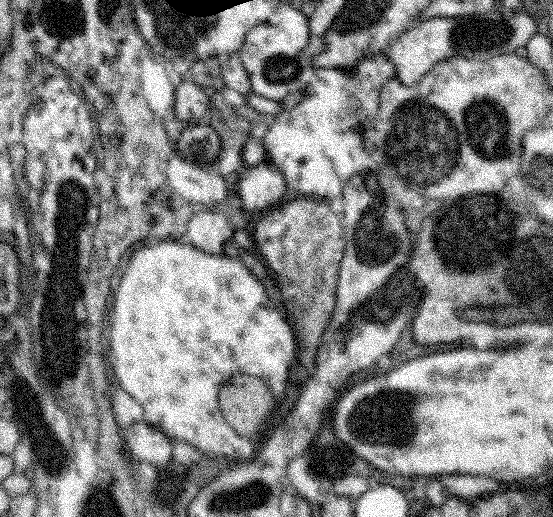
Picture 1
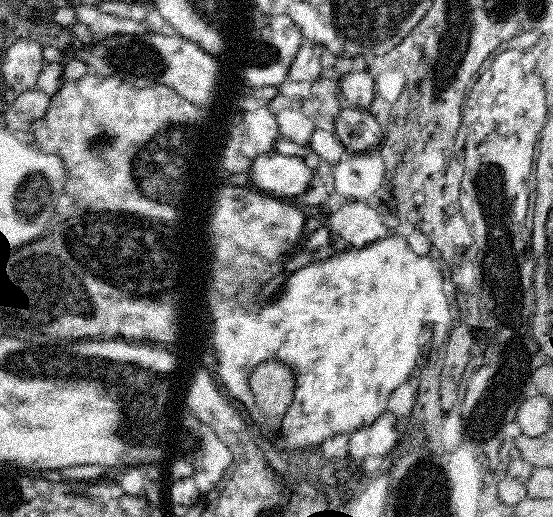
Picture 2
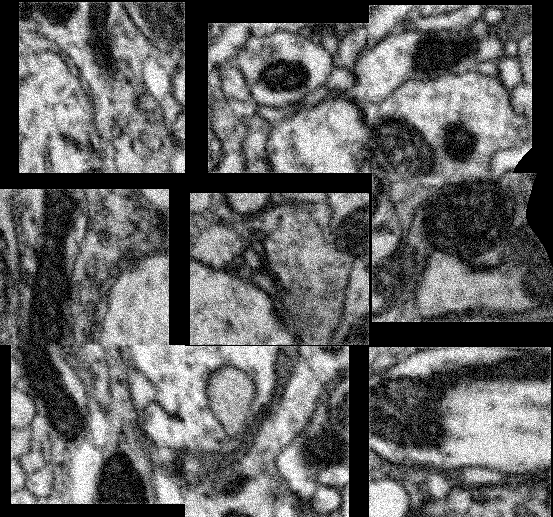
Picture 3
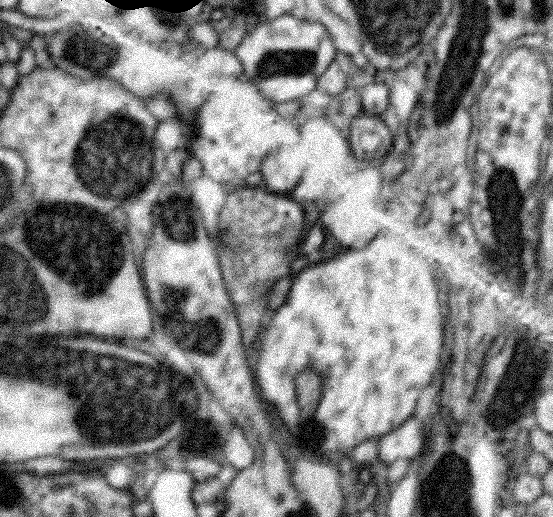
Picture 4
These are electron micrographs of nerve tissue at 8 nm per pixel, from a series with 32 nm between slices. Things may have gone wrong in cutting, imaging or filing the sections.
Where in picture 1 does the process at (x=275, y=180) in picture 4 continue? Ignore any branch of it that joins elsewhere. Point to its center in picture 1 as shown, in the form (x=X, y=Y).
(x=265, y=185)

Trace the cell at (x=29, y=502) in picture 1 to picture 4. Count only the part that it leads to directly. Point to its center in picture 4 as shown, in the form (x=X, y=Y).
(x=528, y=488)

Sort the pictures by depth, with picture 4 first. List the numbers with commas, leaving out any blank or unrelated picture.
4, 2, 3, 1

